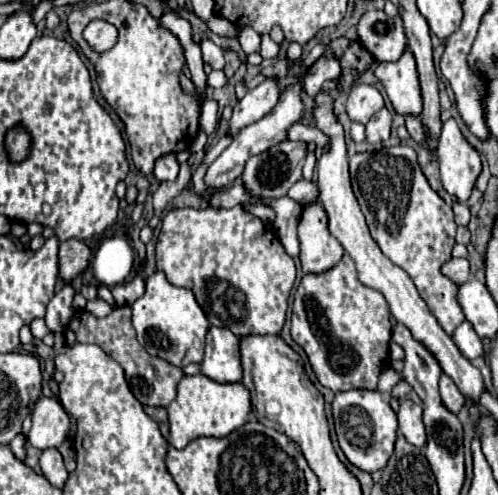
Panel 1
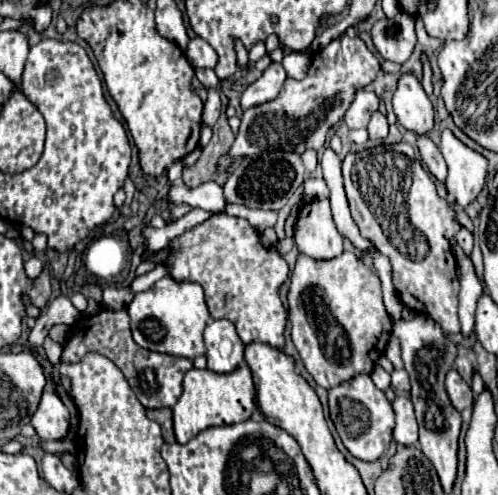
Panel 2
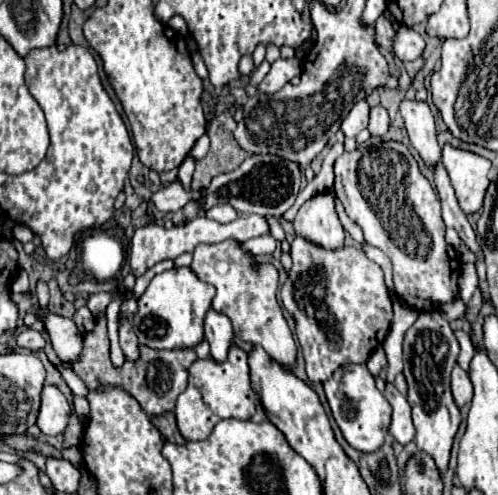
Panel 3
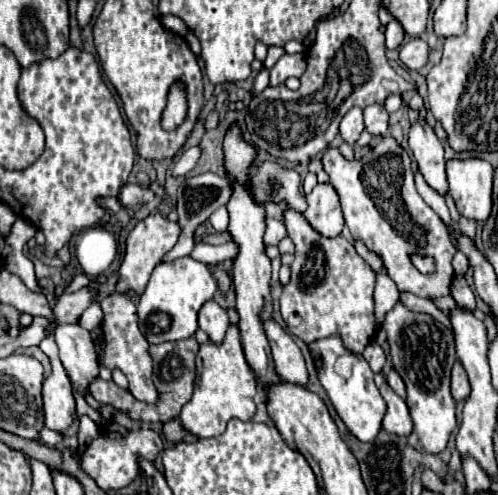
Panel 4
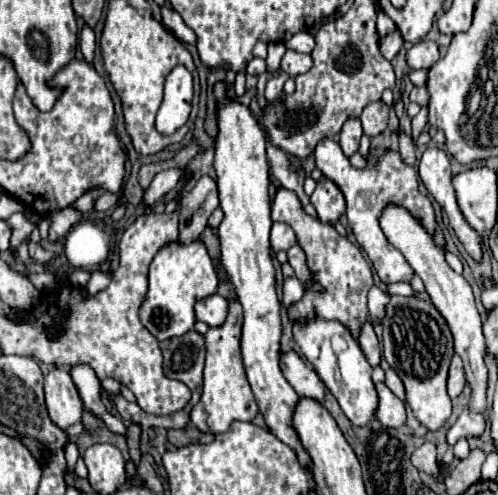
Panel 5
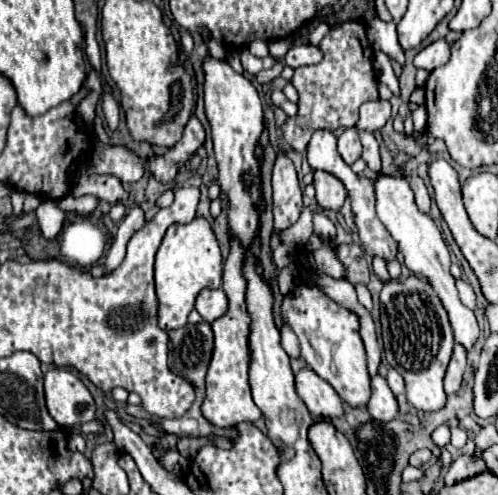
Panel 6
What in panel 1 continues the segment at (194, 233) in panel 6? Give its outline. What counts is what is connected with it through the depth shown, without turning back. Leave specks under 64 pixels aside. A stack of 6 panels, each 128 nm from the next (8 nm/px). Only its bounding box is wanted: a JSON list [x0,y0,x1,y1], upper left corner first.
[132,272,210,368]

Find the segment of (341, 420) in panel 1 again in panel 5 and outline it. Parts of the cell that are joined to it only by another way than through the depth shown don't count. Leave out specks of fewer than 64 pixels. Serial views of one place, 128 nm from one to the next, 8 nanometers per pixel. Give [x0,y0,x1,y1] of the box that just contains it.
[292,318,378,426]

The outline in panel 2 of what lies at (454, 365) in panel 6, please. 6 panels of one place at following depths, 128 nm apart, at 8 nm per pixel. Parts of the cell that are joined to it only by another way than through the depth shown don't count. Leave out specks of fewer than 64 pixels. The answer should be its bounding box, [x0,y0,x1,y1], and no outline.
[446,370,474,410]

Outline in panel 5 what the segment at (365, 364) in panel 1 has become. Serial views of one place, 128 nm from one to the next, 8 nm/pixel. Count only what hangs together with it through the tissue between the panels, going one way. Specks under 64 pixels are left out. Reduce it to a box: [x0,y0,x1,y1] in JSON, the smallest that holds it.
[272,186,374,336]

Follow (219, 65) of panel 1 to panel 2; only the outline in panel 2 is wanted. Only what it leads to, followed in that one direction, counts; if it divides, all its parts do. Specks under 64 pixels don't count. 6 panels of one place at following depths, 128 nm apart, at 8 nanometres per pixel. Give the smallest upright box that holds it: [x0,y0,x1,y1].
[186,36,216,68]

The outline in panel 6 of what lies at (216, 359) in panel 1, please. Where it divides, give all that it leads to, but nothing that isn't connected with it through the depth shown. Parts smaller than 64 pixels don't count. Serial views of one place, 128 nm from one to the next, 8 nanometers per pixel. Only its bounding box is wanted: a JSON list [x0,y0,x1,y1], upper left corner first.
[196,288,228,322]

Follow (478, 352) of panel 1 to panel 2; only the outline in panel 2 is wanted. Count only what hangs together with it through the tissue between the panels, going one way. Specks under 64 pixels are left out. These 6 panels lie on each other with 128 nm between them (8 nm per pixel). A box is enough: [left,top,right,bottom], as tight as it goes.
[458,258,482,338]

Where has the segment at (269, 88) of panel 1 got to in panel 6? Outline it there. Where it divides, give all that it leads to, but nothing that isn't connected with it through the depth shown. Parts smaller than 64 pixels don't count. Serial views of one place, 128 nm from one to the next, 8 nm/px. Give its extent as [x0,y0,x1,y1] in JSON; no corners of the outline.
[284,44,324,68]

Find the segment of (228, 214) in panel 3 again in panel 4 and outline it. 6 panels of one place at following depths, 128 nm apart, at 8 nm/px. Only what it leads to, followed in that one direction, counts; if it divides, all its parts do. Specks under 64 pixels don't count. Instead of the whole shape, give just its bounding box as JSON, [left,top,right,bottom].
[210,206,228,232]

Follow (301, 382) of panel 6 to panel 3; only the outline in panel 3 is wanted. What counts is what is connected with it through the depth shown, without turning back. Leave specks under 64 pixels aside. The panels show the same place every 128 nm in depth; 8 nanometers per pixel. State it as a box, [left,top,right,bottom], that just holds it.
[192,240,298,370]

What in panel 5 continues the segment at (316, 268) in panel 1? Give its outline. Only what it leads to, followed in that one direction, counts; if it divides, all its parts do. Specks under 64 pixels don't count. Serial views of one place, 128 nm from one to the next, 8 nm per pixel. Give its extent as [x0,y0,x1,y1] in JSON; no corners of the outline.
[310,176,344,224]

